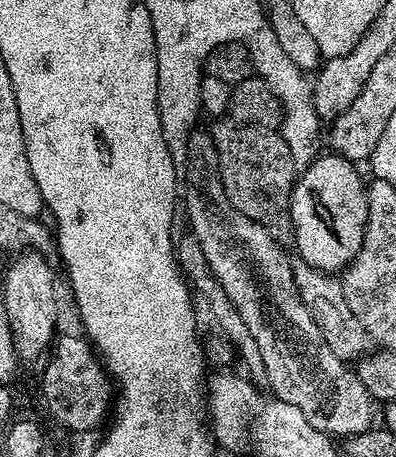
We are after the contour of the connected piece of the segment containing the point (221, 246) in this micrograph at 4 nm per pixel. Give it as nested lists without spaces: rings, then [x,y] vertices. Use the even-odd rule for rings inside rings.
[[[210,132],[192,133],[187,144],[187,158],[181,167],[181,205],[187,208],[190,232],[201,243],[213,275],[241,311],[245,327],[257,342],[261,359],[265,359],[270,392],[296,405],[301,415],[311,418],[317,431],[336,438],[346,439],[372,428],[371,420],[377,417],[376,402],[354,368],[333,355],[325,343],[322,330],[295,288],[293,264],[275,242],[272,230],[241,215],[227,198]]]

